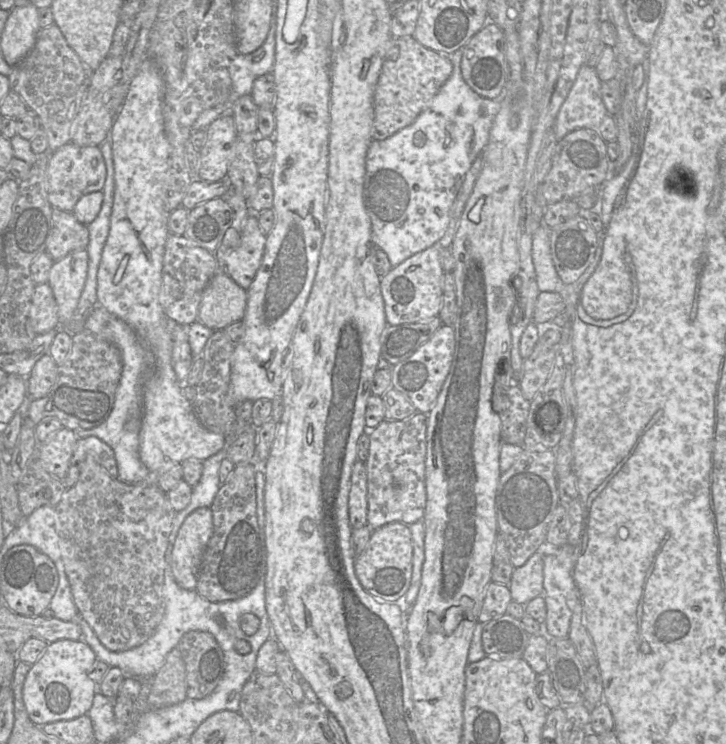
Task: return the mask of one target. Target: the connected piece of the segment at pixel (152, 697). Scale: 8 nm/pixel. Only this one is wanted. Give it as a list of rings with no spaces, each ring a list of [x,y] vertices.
[[[172,649],[154,675],[147,706],[158,709],[181,703],[187,698],[186,669],[179,649]]]

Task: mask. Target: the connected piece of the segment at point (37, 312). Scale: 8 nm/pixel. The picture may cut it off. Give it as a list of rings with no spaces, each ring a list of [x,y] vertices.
[[[48,283],[35,286],[31,305],[31,323],[36,335],[59,330],[57,303]]]

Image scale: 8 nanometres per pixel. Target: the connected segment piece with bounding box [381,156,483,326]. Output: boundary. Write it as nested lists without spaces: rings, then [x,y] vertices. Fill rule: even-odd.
[[[479,156],[475,159],[472,167],[466,174],[452,209],[452,219],[445,236],[431,248],[417,253],[400,265],[393,267],[386,276],[381,278],[381,291],[388,325],[396,326],[406,323],[418,323],[439,317],[443,305],[445,274],[440,263],[440,251],[443,248],[451,248],[457,233],[460,218],[473,192],[481,166],[483,168],[483,159],[482,156]]]

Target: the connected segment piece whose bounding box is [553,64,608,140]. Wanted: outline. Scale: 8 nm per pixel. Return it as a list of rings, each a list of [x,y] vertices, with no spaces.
[[[583,64],[553,127],[558,140],[576,129],[599,127],[608,114],[601,96],[601,85],[596,69]]]

